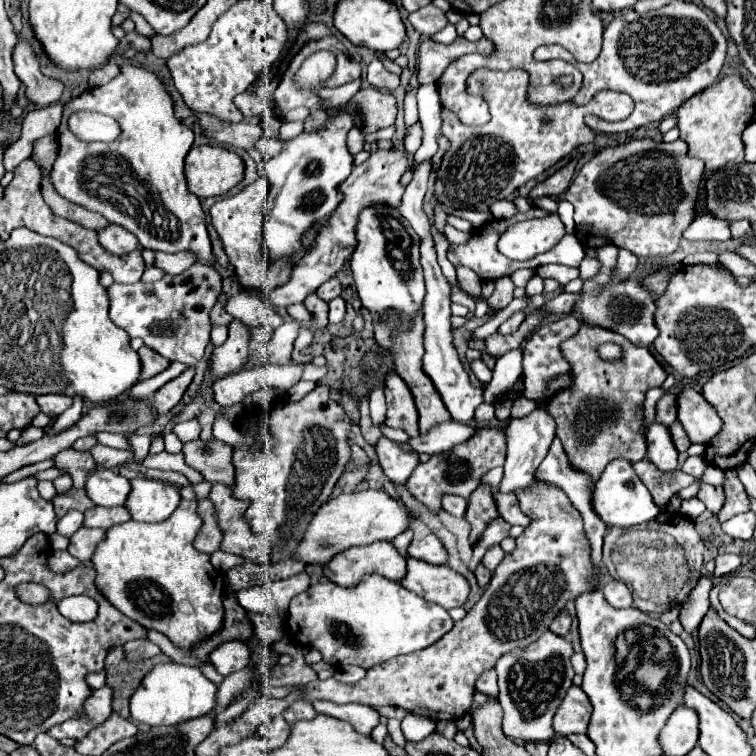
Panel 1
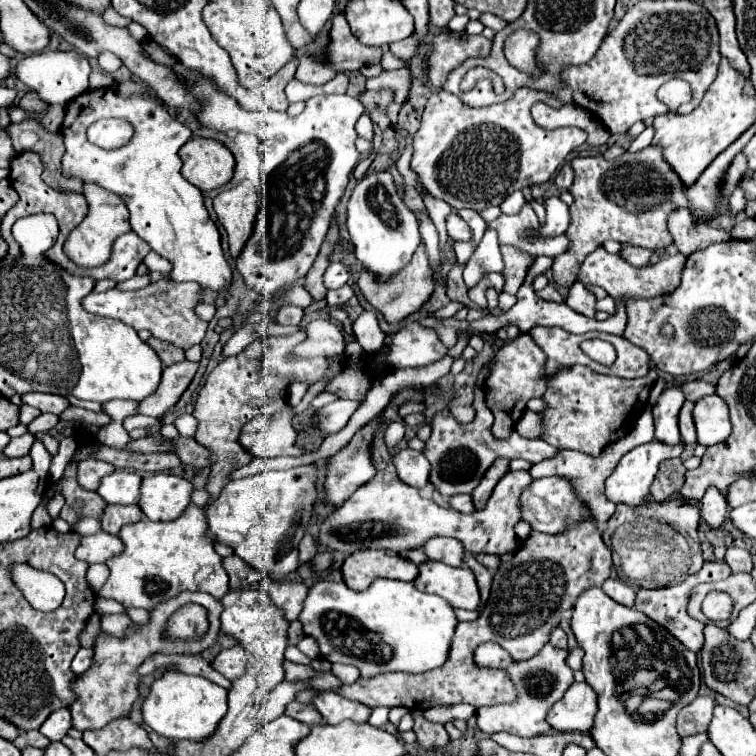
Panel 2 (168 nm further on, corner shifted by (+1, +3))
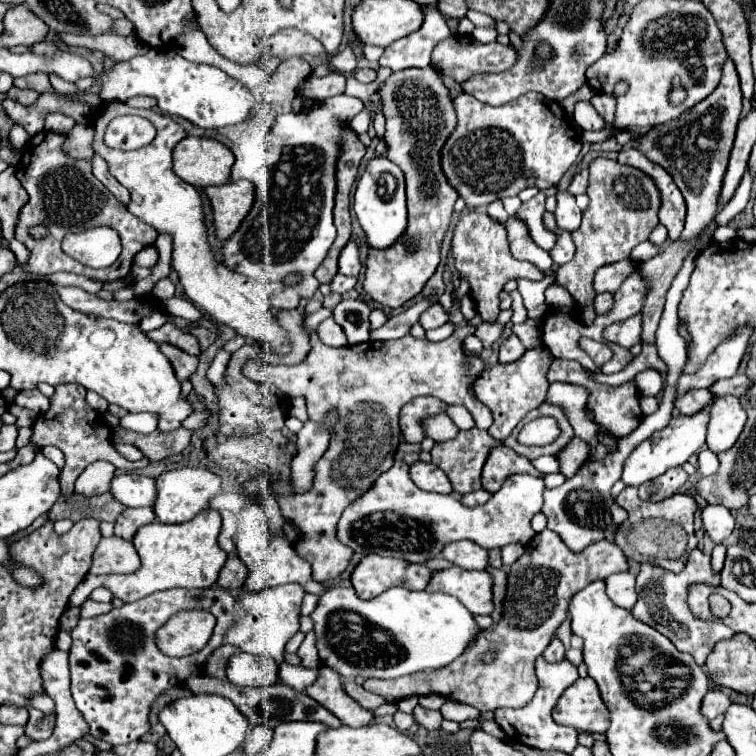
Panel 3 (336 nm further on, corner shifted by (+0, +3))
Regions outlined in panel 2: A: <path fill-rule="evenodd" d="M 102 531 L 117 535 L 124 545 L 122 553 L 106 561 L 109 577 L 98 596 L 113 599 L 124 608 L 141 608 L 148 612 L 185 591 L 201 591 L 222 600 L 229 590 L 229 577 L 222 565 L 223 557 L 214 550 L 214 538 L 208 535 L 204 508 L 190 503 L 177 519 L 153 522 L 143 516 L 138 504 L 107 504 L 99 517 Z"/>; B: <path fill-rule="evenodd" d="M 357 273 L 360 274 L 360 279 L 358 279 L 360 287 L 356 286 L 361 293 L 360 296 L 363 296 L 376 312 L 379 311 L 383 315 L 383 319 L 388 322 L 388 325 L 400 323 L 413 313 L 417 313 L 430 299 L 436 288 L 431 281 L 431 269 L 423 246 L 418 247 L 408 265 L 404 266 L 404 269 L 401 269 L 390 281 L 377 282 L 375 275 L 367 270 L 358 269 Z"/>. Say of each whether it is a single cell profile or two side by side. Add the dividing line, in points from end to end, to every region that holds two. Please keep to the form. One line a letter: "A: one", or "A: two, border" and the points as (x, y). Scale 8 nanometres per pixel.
A: two, border (144, 517), (124, 525), (117, 534)
B: one

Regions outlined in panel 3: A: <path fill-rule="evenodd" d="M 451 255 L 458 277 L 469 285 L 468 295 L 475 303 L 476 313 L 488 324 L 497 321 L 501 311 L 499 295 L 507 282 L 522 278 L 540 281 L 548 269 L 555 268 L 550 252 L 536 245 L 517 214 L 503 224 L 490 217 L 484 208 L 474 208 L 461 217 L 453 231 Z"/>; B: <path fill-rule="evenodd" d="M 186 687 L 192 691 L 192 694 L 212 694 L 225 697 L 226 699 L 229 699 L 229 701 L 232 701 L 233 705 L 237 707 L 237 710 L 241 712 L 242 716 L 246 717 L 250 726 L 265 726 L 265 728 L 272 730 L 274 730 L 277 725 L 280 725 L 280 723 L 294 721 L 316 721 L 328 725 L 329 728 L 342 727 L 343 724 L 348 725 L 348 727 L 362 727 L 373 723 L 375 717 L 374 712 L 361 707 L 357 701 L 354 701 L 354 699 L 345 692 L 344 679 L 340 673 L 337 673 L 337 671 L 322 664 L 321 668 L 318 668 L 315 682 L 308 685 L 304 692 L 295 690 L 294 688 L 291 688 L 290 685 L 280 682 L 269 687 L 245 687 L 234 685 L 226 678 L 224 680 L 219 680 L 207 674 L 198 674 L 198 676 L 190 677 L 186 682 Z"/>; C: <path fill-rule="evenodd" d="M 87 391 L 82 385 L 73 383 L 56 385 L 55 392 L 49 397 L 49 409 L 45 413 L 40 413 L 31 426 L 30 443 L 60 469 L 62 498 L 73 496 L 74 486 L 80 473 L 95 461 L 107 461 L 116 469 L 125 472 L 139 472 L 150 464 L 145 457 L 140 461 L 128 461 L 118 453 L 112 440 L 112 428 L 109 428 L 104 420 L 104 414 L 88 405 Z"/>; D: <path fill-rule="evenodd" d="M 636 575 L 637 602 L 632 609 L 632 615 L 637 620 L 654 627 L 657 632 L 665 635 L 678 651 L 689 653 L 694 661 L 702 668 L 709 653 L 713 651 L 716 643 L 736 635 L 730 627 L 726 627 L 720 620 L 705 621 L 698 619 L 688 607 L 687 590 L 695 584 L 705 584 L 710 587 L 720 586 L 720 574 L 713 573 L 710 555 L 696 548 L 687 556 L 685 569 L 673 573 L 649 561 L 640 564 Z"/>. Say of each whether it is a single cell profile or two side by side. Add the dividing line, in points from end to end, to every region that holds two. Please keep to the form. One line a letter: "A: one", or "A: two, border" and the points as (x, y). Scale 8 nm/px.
A: two, border (506, 224), (505, 231), (510, 252), (518, 259), (528, 260), (544, 272)
B: two, border (304, 692), (322, 704), (344, 723)
C: two, border (37, 449), (43, 445), (56, 446), (63, 454), (63, 466), (60, 470)
D: one

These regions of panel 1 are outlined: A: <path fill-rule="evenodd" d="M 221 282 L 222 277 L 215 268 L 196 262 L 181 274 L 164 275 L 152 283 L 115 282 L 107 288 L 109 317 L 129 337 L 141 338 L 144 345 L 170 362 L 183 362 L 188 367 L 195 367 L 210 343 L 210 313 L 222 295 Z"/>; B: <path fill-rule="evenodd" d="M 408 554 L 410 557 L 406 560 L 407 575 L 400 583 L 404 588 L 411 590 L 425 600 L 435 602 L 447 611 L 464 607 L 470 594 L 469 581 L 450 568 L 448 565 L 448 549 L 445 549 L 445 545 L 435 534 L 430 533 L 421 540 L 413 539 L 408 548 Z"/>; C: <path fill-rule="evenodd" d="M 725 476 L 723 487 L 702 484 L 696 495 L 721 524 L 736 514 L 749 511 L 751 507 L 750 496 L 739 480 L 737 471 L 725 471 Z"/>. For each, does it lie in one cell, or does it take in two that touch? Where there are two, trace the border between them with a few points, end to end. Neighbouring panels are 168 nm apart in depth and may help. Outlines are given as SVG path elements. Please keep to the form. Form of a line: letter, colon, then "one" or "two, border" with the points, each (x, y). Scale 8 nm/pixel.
A: one
B: two, border (410, 557), (412, 556), (434, 564), (447, 565)
C: two, border (723, 487), (724, 501), (716, 514)

